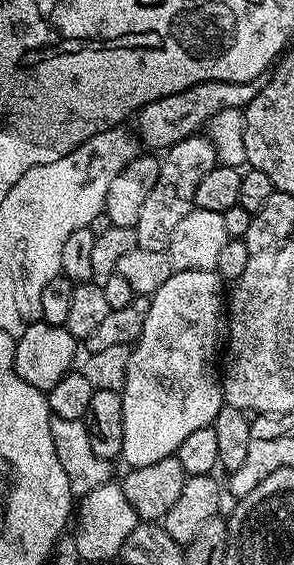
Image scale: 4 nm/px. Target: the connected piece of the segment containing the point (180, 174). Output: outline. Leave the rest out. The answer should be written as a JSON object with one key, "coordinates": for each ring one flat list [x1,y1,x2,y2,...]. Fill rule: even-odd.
{"coordinates":[[198,134,183,138,183,142,175,142,170,148,164,149,160,157,161,165,159,166,159,178,155,186,151,189,151,194,147,197,147,202,143,205,143,211,139,213,139,222,137,223,137,247,143,250,159,250,168,252,169,243,171,242,171,233,175,231,175,226,192,210,195,202,195,189,199,187,199,182,209,171,216,168,219,161,217,151,212,140,208,135]]}

